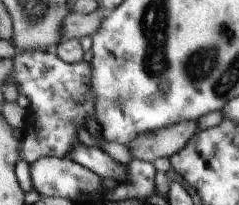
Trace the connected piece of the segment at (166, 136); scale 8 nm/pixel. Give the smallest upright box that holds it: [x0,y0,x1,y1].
[129,120,199,162]

